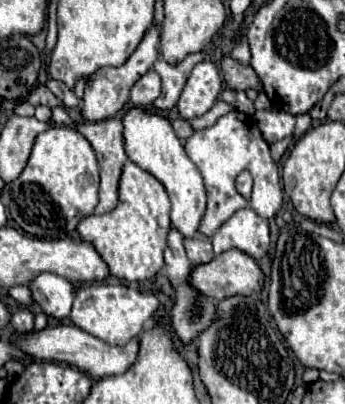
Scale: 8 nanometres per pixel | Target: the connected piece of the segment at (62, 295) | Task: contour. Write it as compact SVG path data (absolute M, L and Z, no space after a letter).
M43 272L39 276L35 276L35 280L31 280L31 284L27 284L31 290L33 300L43 308L45 314L63 320L69 316L71 312L71 304L73 304L73 296L75 296L75 288L69 280Z

